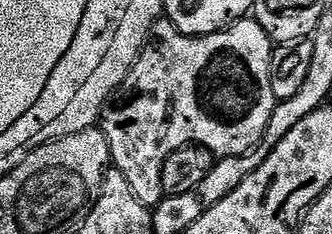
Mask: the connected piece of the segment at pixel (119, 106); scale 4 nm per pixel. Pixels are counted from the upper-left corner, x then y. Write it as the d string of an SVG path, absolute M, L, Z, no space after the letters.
M168 18L156 20L149 31L149 43L137 55L131 74L109 97L101 112L99 127L107 138L112 167L127 178L131 194L147 209L156 208L163 195L163 162L175 150L186 146L206 148L214 157L243 156L261 143L278 104L271 94L271 54L275 42L255 18L242 18L206 36L184 36Z

